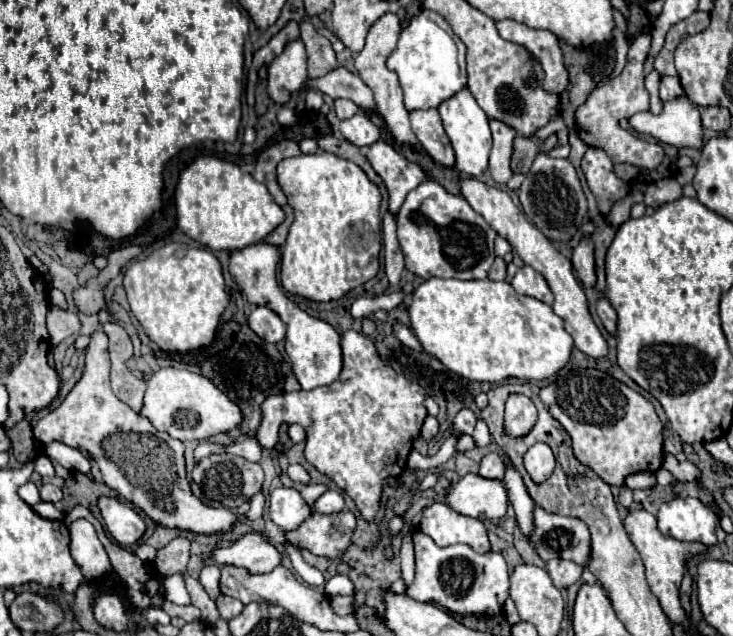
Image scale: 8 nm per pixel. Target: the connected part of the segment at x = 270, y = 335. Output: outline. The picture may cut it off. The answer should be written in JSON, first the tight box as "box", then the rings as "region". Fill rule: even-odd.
{"box":[249,306,287,342],"region":[[[259,306],[249,314],[249,326],[251,330],[259,336],[265,338],[265,342],[281,342],[285,338],[285,330],[287,326],[283,324],[283,320],[269,308]]]}

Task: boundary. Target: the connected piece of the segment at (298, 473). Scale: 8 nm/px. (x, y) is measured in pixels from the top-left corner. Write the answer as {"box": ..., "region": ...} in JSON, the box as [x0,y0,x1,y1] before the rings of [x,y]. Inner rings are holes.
{"box":[287,464,311,482],"region":[[[299,464],[290,465],[287,474],[294,482],[310,482],[311,480],[307,471]]]}

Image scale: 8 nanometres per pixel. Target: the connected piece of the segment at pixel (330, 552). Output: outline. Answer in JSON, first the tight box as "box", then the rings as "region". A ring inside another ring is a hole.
{"box":[285,512,355,558],"region":[[[351,512],[339,514],[311,514],[297,530],[285,534],[287,542],[307,548],[315,556],[341,558],[347,550],[355,530],[355,516]]]}

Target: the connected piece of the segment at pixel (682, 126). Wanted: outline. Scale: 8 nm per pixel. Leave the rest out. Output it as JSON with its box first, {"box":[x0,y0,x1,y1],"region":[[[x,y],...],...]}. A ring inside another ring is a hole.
{"box":[629,96,703,148],"region":[[[679,96],[673,100],[673,120],[667,114],[651,114],[651,112],[639,112],[629,118],[629,124],[639,134],[649,134],[657,138],[663,144],[673,144],[675,148],[701,148],[703,146],[703,130],[701,130],[701,116],[699,110],[685,98]]]}

